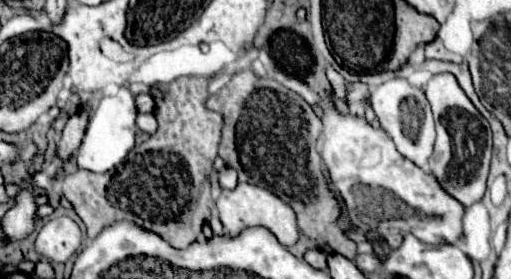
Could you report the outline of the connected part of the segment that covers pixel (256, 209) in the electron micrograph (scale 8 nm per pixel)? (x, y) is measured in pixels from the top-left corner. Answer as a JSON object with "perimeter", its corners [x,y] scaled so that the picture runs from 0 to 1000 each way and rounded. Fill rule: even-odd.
{"perimeter":[[[468,659],[460,681],[436,681],[425,717],[425,753],[440,810],[440,832],[452,846],[464,846],[483,810],[519,810],[542,846],[542,860],[554,882],[573,882],[585,860],[573,746],[562,724],[554,724],[546,703],[538,703],[534,688],[507,674],[499,659]]]}

